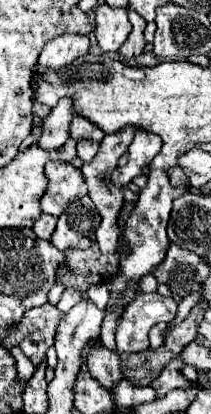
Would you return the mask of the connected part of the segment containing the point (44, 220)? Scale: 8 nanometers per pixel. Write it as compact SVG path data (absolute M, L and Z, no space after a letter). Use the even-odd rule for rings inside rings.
M42 213L42 215L38 217L38 221L34 223L32 229L34 229L34 233L36 233L40 239L50 239L52 233L54 233L54 229L56 229L56 217Z

